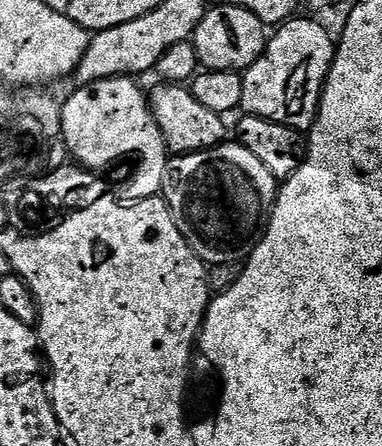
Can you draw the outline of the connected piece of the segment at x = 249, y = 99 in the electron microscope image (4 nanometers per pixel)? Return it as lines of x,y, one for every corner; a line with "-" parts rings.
293,18
284,21
271,33
265,43
264,52
243,73
242,100
240,108
247,115
261,116
270,122
285,124
301,130
311,129
316,122
316,111
320,108
320,96
324,92
324,83
328,81
328,72
336,57
337,41
316,20

